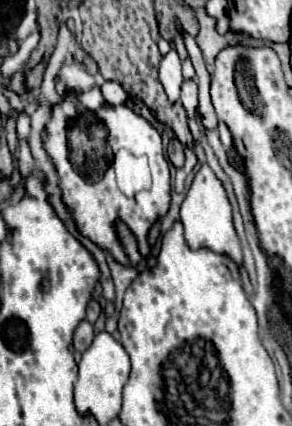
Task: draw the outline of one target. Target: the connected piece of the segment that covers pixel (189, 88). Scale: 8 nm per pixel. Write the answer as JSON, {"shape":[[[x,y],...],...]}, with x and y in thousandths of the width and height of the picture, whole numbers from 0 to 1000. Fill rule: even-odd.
{"shape":[[[627,188],[620,202],[620,239],[654,277],[675,272],[675,197],[668,188]]]}

